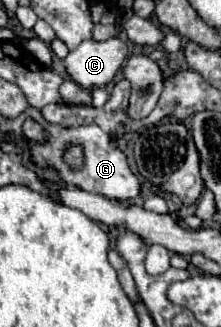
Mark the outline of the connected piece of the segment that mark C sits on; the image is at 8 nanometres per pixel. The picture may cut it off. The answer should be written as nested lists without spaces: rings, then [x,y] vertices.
[[[110,38],[104,42],[84,40],[66,56],[66,72],[86,90],[102,88],[114,82],[118,70],[128,60],[128,52],[128,44],[120,38]]]

